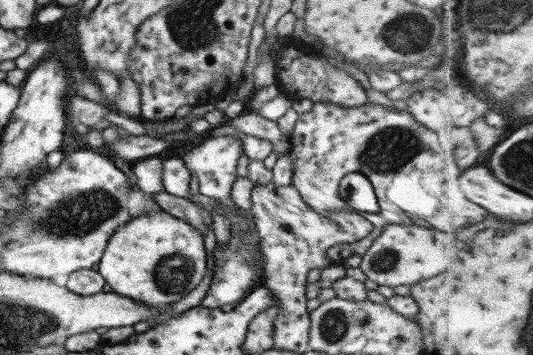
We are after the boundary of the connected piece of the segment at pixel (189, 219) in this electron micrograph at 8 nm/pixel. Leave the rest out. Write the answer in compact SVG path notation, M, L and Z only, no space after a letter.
M162 190L160 193L150 195L149 199L154 201L160 210L195 227L200 235L202 235L206 226L212 223L211 214L206 208L195 206L186 198L175 197Z

